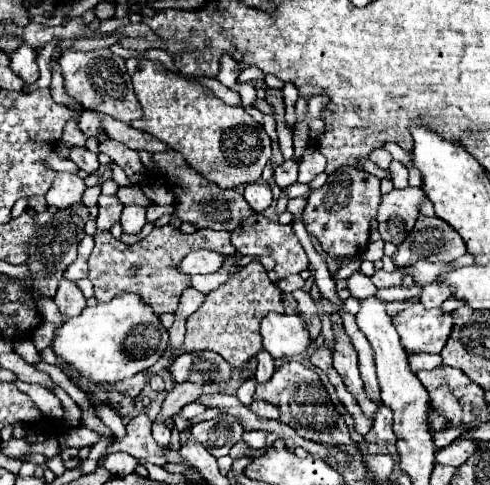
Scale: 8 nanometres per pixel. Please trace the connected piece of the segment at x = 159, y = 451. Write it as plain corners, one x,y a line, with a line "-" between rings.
139,414
135,418
131,418
131,422
127,424
127,436
123,440
115,440
109,452
127,452
137,460
145,460
157,466
165,466
165,458
163,458
163,448
153,440
151,436
151,420
147,414

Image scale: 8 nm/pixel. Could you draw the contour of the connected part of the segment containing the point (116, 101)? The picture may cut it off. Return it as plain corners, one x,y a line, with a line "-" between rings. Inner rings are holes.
99,48
93,52
65,50
59,56
59,66
63,70
67,94
73,96
77,102
81,102
83,108
109,114
109,116
123,120
123,122
141,118
141,106
137,102
135,92
129,86
131,76
125,70
125,60
115,56
109,48

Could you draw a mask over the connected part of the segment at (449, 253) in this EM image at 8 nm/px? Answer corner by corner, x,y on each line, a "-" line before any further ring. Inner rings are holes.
419,214
415,228
393,254
395,266
411,266
419,260
451,262
467,252
463,238
445,220

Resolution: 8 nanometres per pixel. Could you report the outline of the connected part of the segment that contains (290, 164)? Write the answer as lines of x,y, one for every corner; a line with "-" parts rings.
285,160
281,166
275,168
275,182
279,188
287,188
297,182
297,162
295,160

